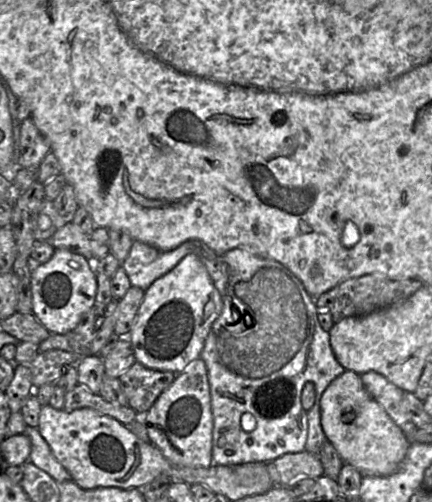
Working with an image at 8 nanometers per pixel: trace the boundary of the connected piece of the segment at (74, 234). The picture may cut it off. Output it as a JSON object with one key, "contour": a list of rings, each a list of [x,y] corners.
{"contour":[[[66,223],[50,239],[39,242],[48,242],[56,250],[68,250],[69,252],[82,255],[93,263],[96,261],[92,252],[90,236],[72,223]]]}

